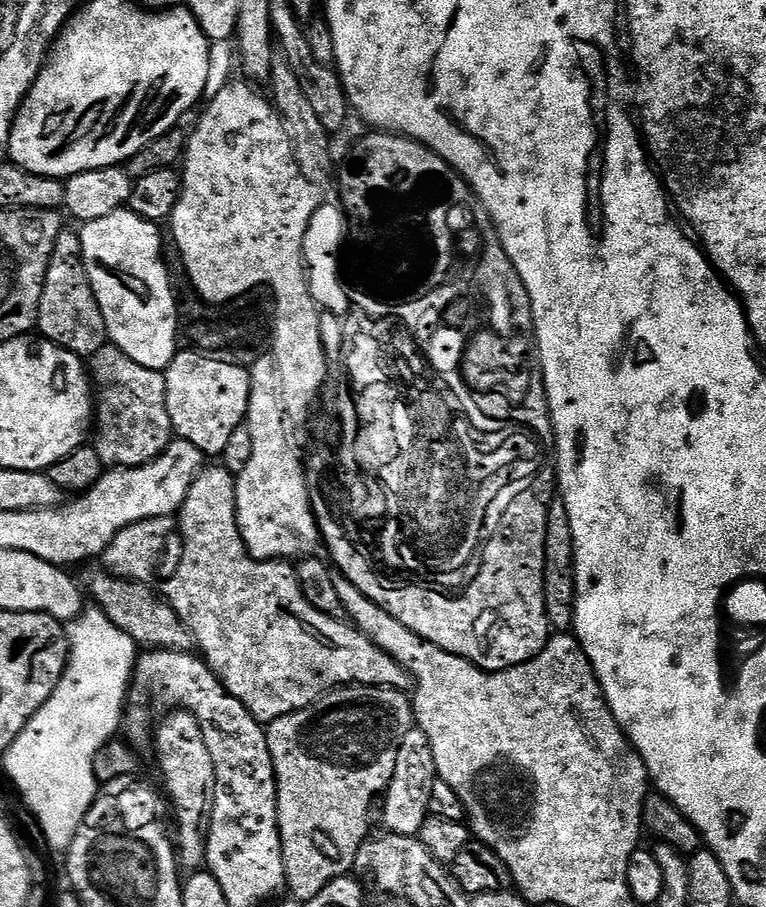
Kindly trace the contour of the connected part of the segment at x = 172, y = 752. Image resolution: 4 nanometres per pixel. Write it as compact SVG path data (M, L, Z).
M172 710L165 716L168 717L161 724L159 721L154 728L156 760L160 763L161 774L164 775L168 796L176 807L176 824L180 827L180 833L174 836L174 844L178 849L179 867L196 870L204 864L204 842L208 837L214 768L196 719L183 710Z

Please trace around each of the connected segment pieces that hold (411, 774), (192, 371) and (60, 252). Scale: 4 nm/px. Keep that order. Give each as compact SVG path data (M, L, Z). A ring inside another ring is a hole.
M412 727L406 734L406 738L402 738L402 746L398 746L398 762L394 762L394 774L389 782L386 791L382 796L382 804L384 800L384 824L389 833L393 836L414 836L419 837L422 822L430 815L428 811L428 795L432 789L432 783L438 779L436 767L434 766L434 758L430 750L430 742L426 738L426 734L422 734L422 730L418 727Z
M177 351L168 364L164 372L166 410L170 414L173 433L179 439L198 446L205 457L220 458L230 434L245 423L252 377L243 364L233 364L227 358L200 352Z
M62 230L54 242L52 260L48 263L36 311L36 328L43 339L81 358L91 358L108 340L102 310L94 298L94 290L84 270L84 261L80 258L79 231Z

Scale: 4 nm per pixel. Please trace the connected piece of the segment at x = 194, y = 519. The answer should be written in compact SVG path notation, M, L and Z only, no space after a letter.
M208 466L197 474L196 481L190 486L190 490L180 506L178 513L179 536L181 542L184 543L180 548L180 565L177 566L176 573L165 582L164 588L162 587L162 595L174 610L174 614L188 628L195 647L197 649L200 647L198 649L199 655L208 665L210 671L219 678L225 690L234 698L238 698L238 702L242 702L242 706L246 706L246 710L250 710L252 717L260 721L261 724L267 726L273 720L310 706L327 692L334 692L336 689L345 686L393 688L403 693L407 693L413 687L414 681L409 676L408 671L398 662L394 662L394 658L390 658L390 654L386 654L386 650L378 650L378 646L374 646L374 642L370 642L370 638L366 638L351 623L330 618L326 614L314 610L314 606L310 606L310 602L306 602L306 598L298 586L296 569L291 563L283 560L255 560L248 553L248 548L244 544L244 539L240 537L240 531L236 525L236 476L229 472L227 468L223 466L211 468L211 466Z

